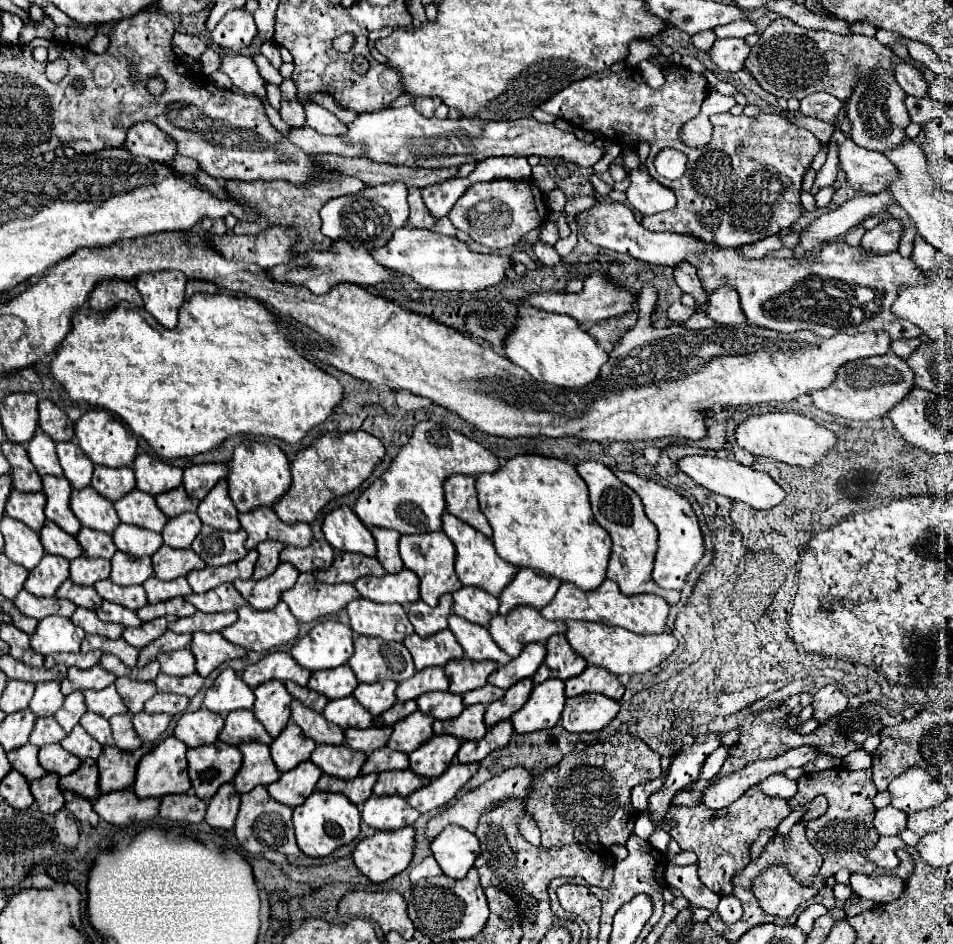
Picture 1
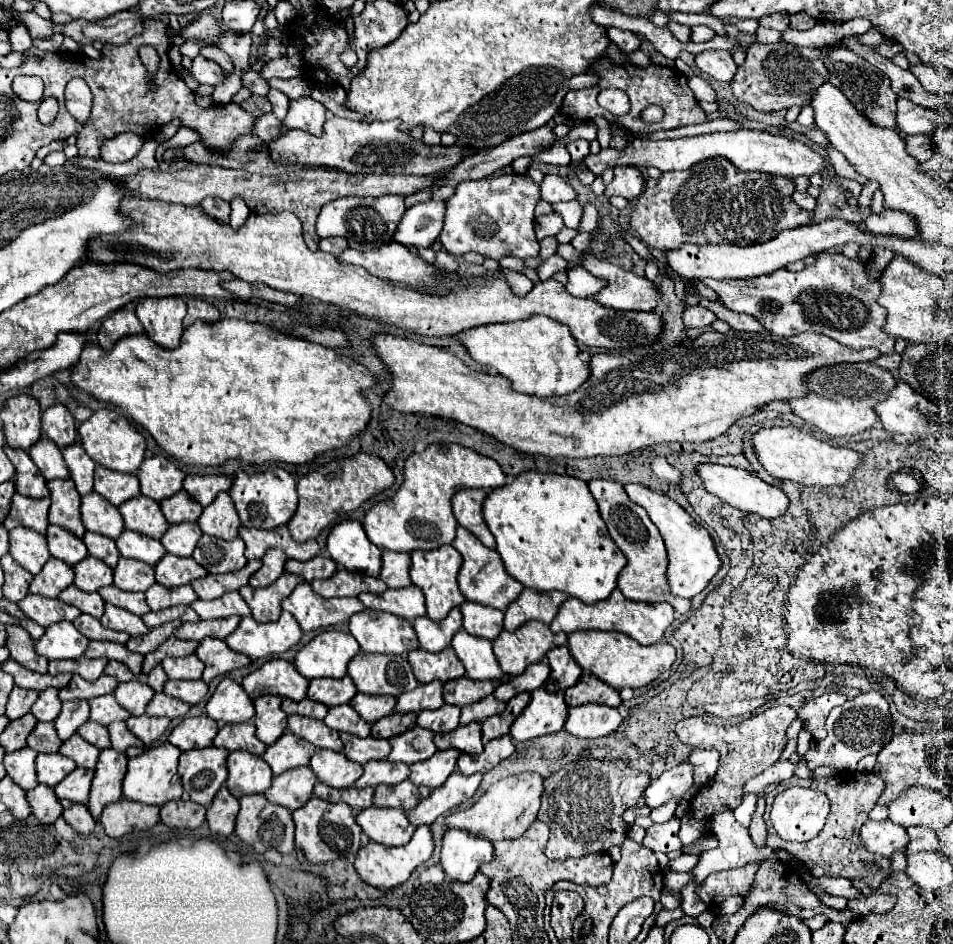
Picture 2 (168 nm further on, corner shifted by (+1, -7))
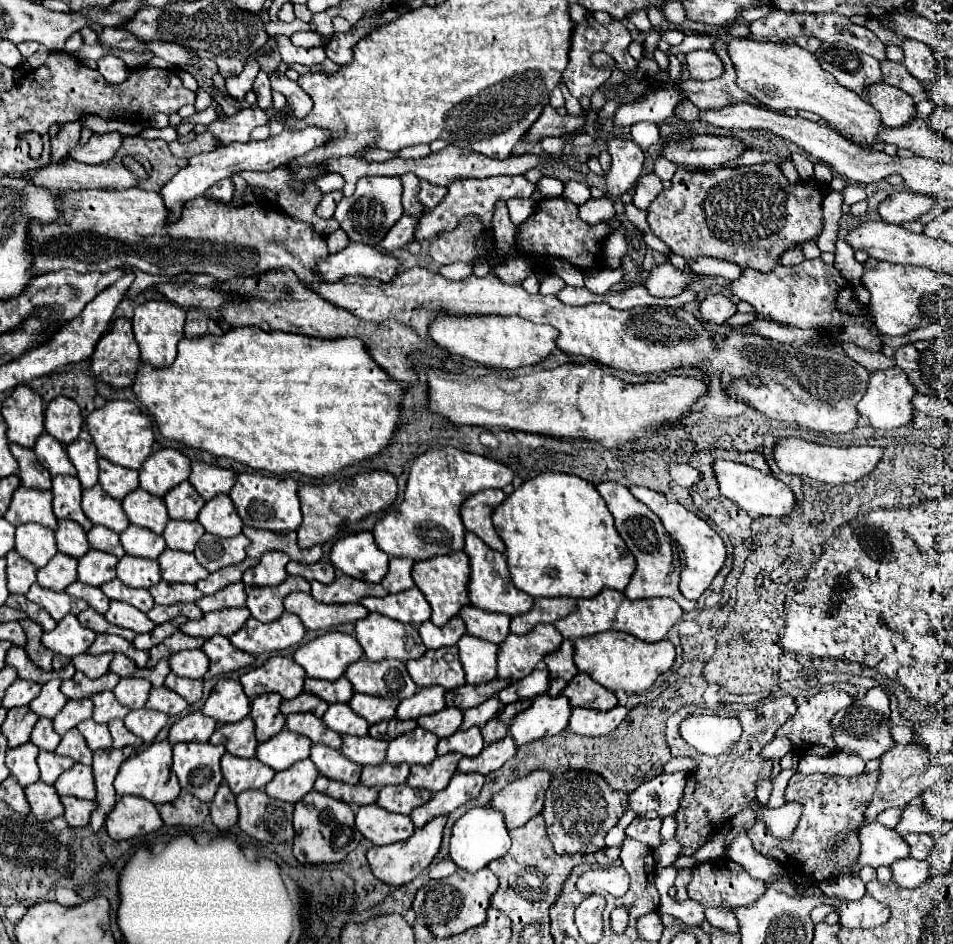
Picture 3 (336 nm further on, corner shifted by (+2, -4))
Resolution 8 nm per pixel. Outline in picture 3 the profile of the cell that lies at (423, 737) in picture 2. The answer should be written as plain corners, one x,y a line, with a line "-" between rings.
416,727
410,733
404,733
390,741
386,761
392,765
428,765
436,757
438,737
422,727

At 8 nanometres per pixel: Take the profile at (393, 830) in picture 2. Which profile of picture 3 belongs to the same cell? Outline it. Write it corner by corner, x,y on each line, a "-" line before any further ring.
378,805
360,807
356,813
356,827
374,845
398,843
414,833
414,825
408,815
390,813

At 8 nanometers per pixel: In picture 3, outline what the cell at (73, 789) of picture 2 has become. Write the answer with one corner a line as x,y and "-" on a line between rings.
74,763
68,771
64,771
58,777
58,781
54,783
54,787
60,797
72,795
78,799
88,799
88,801
94,801
94,797
96,797
92,767
80,765
80,763

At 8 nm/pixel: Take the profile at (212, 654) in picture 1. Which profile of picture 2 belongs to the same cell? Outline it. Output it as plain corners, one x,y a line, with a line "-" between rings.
205,638
201,640
197,652
199,660
205,664
205,672
203,672
203,682
211,682
215,676
221,676
225,672
243,668
249,664
249,658
233,652
225,640
217,640
217,638

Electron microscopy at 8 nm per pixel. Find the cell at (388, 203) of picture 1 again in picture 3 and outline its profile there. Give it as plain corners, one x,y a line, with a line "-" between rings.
400,177
360,179
358,185
356,185
354,195
352,197
342,197
342,201
336,205
334,219
346,231
350,241
358,241
358,243
366,243
366,245
372,245
372,247
380,247
384,235
390,231
390,227
404,213
400,197
402,197
402,181
400,181

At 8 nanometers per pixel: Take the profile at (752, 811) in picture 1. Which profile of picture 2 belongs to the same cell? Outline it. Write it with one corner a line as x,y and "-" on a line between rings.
751,862
745,867
715,872
701,884
701,890
697,894
707,904
709,910
715,910
727,896
733,896
733,894
747,896
753,886
757,868
759,868
759,864

